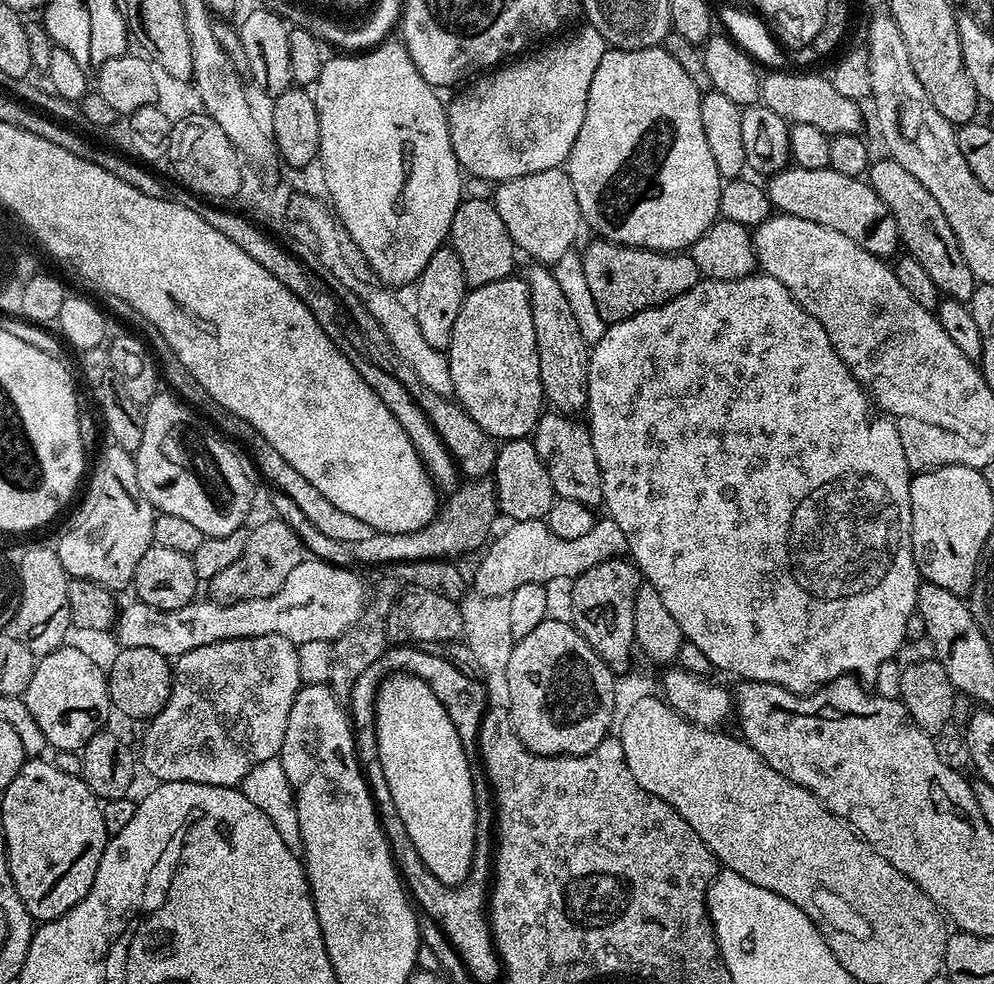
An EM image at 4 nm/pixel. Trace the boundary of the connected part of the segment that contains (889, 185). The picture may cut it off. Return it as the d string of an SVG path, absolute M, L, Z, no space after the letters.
M873 159L866 173L866 179L873 190L886 202L890 214L894 214L894 222L898 226L900 243L907 255L922 262L926 274L938 286L941 297L950 300L971 301L977 286L975 274L966 266L966 258L962 258L962 250L958 246L958 238L954 238L954 230L950 230L950 222L946 222L946 214L942 214L942 206L930 195L930 190L910 174L910 170L894 159Z

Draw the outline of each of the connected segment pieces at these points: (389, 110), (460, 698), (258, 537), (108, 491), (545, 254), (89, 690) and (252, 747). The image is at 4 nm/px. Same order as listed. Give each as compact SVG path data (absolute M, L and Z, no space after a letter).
M381 42L374 48L361 51L359 54L336 54L336 57L325 59L322 74L314 85L314 99L318 110L318 122L320 123L320 155L318 165L324 171L324 188L328 191L327 199L330 207L336 213L336 219L340 227L344 229L353 249L372 267L371 275L379 283L392 290L403 289L403 284L415 285L420 279L422 270L426 270L426 262L434 258L434 250L445 247L448 240L448 231L454 222L454 214L458 210L462 193L460 193L460 176L462 169L458 158L454 154L454 146L450 142L450 130L448 129L448 114L445 101L440 101L441 93L418 74L418 66L410 58L403 43L388 44Z
M411 644L389 647L382 657L382 665L384 664L385 668L383 671L388 674L407 672L409 676L422 678L422 682L426 682L426 686L434 690L438 702L442 702L442 706L448 710L465 751L473 751L477 747L481 719L488 708L484 685L475 675L467 676L458 665L451 664L446 657L439 656L436 652L439 651Z
M273 518L264 526L251 529L248 533L248 545L242 550L242 555L229 566L214 574L212 580L207 581L207 595L217 604L233 604L250 598L270 598L270 594L278 594L282 590L282 582L306 559L306 544L288 524L283 524L280 518Z
M114 443L107 447L96 465L93 468L91 465L83 489L84 501L73 514L72 525L61 534L60 541L55 541L54 547L69 577L89 580L109 590L127 589L138 561L152 544L156 512L138 486L135 455Z
M563 167L510 178L495 185L494 203L498 218L506 226L506 234L516 243L517 249L529 256L529 261L555 266L562 254L577 247L576 235L582 229L578 198L574 198L574 182L570 182Z
M61 646L36 661L34 678L26 686L22 699L34 714L38 730L53 749L62 752L80 752L94 738L105 731L108 712L113 711L108 696L108 678L103 667L99 668L80 648Z
M270 634L269 636L247 636L246 638L234 638L233 640L223 640L214 642L210 646L198 646L198 650L190 650L186 654L175 657L172 670L172 689L170 698L166 702L164 709L147 721L144 732L144 741L138 747L138 760L144 768L153 776L153 781L163 782L198 782L199 784L209 784L210 786L222 786L231 788L239 786L258 766L258 762L266 762L279 757L280 747L286 738L286 722L290 722L290 706L294 706L294 698L300 693L302 681L298 674L298 654L297 645L292 644L286 638L279 634Z

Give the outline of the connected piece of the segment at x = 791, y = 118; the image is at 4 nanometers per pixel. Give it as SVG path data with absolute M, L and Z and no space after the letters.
M772 70L761 79L760 82L760 99L763 107L774 110L774 114L778 114L787 120L789 125L801 124L802 122L810 122L810 126L818 126L818 130L822 130L827 136L851 136L861 131L860 127L865 127L866 118L860 113L861 105L857 101L838 94L838 90L834 90L831 79L827 75L824 76L807 76L804 72L788 72L789 70Z

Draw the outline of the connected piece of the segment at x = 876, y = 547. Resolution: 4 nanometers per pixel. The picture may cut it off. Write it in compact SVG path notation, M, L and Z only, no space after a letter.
M753 274L753 275L751 275L751 276L743 276L743 277L742 277L742 278L738 278L738 279L737 279L737 280L709 280L709 279L707 279L707 278L704 278L704 279L701 279L701 281L700 281L700 283L698 283L698 284L696 284L696 285L694 285L694 287L693 287L693 288L691 288L691 289L690 289L690 290L686 290L686 294L682 294L682 295L681 295L681 296L679 296L679 297L678 297L678 298L674 298L674 299L673 299L673 300L671 300L671 301L670 301L670 302L666 302L666 303L665 303L665 304L660 304L660 305L659 305L659 306L658 306L658 307L656 307L656 308L651 308L651 309L650 309L650 310L642 310L642 311L641 311L641 312L639 312L639 313L638 313L638 314L634 314L634 315L633 315L633 316L631 316L631 317L630 317L630 318L626 318L626 319L625 319L625 320L623 320L623 321L622 321L622 322L618 322L618 323L617 323L617 324L609 324L609 325L607 325L607 327L605 327L605 330L604 330L604 333L603 333L603 334L602 334L602 338L601 338L601 339L600 339L600 341L599 341L599 342L598 342L598 343L596 343L596 344L594 344L594 345L591 345L591 348L590 348L590 355L589 355L589 357L588 357L588 406L587 406L587 409L586 409L586 417L587 417L587 416L588 416L588 420L587 420L587 419L586 419L586 427L587 427L587 429L588 429L588 431L589 431L589 432L591 432L591 434L592 434L592 445L593 445L593 446L594 446L594 458L598 458L598 466L599 466L599 467L600 467L600 469L601 469L601 470L602 470L602 494L603 494L603 495L604 495L604 499L603 499L603 501L602 501L602 504L603 504L603 507L605 507L605 506L606 506L606 507L608 507L608 512L607 512L607 515L608 515L608 516L609 516L609 517L610 517L610 518L611 518L611 520L613 520L613 521L614 521L614 522L618 522L618 527L620 527L620 528L621 528L621 529L622 529L622 534L626 534L626 542L627 542L627 543L628 543L628 551L627 551L627 555L628 555L628 556L629 556L629 557L630 557L630 559L631 559L631 561L632 561L632 563L633 563L633 564L635 564L635 565L636 565L636 567L637 567L637 568L639 568L639 569L640 569L640 574L641 574L641 577L643 577L643 579L644 579L644 580L645 580L645 581L646 581L646 582L647 582L647 583L648 583L648 584L649 584L649 585L650 585L650 586L654 586L654 590L658 590L658 594L659 594L659 596L661 596L661 597L662 597L662 602L663 602L663 604L665 604L665 606L666 606L666 610L670 610L670 615L671 615L671 616L673 616L673 618L674 618L674 622L678 622L678 626L679 626L679 627L680 627L680 629L681 629L681 630L682 630L682 634L683 634L683 635L684 635L684 638L685 638L685 641L687 641L687 643L689 643L689 644L693 644L693 645L694 645L694 646L698 646L698 650L702 650L702 654L706 654L706 658L710 658L710 662L711 662L711 663L712 663L712 667L713 667L713 669L716 669L716 670L719 670L719 671L720 671L720 668L721 668L721 670L722 670L722 671L724 671L724 672L729 672L729 674L730 674L730 675L732 675L732 676L736 676L736 677L735 677L735 678L739 678L739 679L740 679L740 680L753 680L753 681L754 681L754 682L766 682L766 683L767 683L767 684L777 684L777 685L778 685L778 686L782 686L782 687L783 687L783 688L785 688L785 689L786 689L786 690L790 690L790 691L791 691L791 692L799 692L799 693L801 693L801 694L807 694L807 693L810 693L810 692L814 692L814 691L816 691L816 689L817 689L817 688L819 688L819 687L821 687L821 686L823 686L823 685L825 685L825 684L828 684L828 683L830 683L830 681L832 681L832 680L836 680L836 679L838 679L838 677L840 677L840 676L850 676L850 677L853 677L853 678L859 678L859 679L860 679L860 680L861 680L861 681L864 681L864 682L869 682L869 681L868 681L868 680L872 680L872 679L874 679L874 678L875 678L875 676L876 676L876 675L878 675L878 674L879 674L879 672L880 672L880 667L882 667L882 666L883 666L883 664L884 664L884 663L886 663L886 662L887 662L887 660L888 660L888 659L890 659L890 658L891 658L891 656L892 656L892 655L894 655L894 654L895 654L895 652L896 652L896 651L898 651L898 650L899 650L899 648L900 648L900 647L902 647L902 646L903 646L903 644L904 644L904 639L906 639L906 638L907 638L907 636L908 636L908 623L910 623L910 622L911 622L911 620L914 620L914 613L915 613L915 612L916 612L916 595L917 595L917 594L918 594L918 590L919 590L919 586L920 586L920 584L921 584L921 583L922 583L922 577L921 577L921 574L920 574L920 572L919 572L919 570L918 570L918 569L917 569L917 568L916 568L916 563L915 563L915 562L914 562L914 554L913 554L913 553L912 553L912 511L911 511L911 510L910 510L910 486L911 486L911 485L912 485L912 481L911 481L911 479L910 479L910 469L909 469L909 466L908 466L908 463L907 463L907 462L906 462L906 450L902 450L902 438L901 438L901 437L900 437L900 435L899 435L899 434L898 434L898 430L897 430L897 429L896 429L896 422L895 422L895 420L893 420L893 419L891 419L891 418L889 418L889 417L887 417L887 416L885 416L885 415L883 415L883 414L875 414L875 415L876 415L876 416L872 416L872 412L873 412L873 413L874 413L874 408L873 408L873 405L872 405L872 404L871 404L871 403L870 403L870 397L869 397L869 395L868 395L868 393L867 393L867 391L866 391L866 389L865 389L865 387L864 387L864 385L862 385L862 384L859 384L859 383L858 383L858 381L856 381L856 380L855 380L855 379L854 379L854 378L853 378L853 376L852 376L852 375L851 375L851 374L850 374L850 370L849 370L849 369L848 369L848 368L847 368L847 367L846 367L846 366L845 366L845 364L844 364L844 363L843 363L843 362L842 362L842 358L838 358L838 354L837 354L837 353L836 353L836 351L835 351L835 350L834 350L834 346L833 346L833 345L832 345L832 343L831 343L831 342L830 342L830 338L829 338L829 337L828 337L828 335L827 335L827 334L826 334L826 330L822 330L822 322L818 322L818 318L814 318L814 317L813 317L813 316L811 316L811 315L810 315L810 314L809 314L809 312L808 312L808 311L806 311L806 310L805 310L805 309L804 309L804 307L802 307L802 305L801 305L801 304L800 304L800 303L799 303L799 302L798 302L798 301L796 301L796 299L794 299L794 297L792 297L792 295L791 295L791 294L790 294L790 290L786 290L786 286L782 286L782 282L778 282L778 278L774 278L774 277L773 277L773 276L765 276L765 275L763 275L763 274Z

